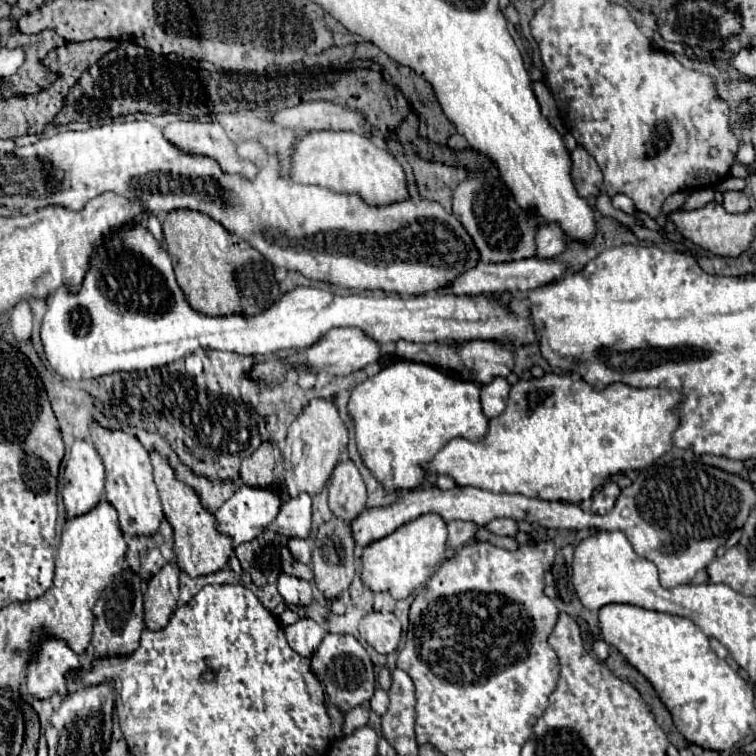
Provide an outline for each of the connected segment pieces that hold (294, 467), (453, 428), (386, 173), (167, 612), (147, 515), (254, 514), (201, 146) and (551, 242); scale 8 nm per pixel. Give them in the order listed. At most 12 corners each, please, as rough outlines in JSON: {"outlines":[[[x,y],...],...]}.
{"outlines":[[[312,399],[284,443],[284,487],[316,495],[348,443],[336,405]],[[414,361],[348,401],[364,465],[418,487],[450,439],[482,439],[480,385]],[[308,131],[290,177],[370,205],[408,197],[402,165],[352,131]],[[168,563],[148,581],[144,623],[164,629],[176,611],[180,567]],[[98,423],[106,501],[124,537],[148,537],[164,513],[148,451]],[[242,485],[216,513],[232,545],[256,539],[286,493]],[[174,121],[162,129],[180,151],[218,161],[224,173],[256,179],[218,123]],[[554,223],[536,229],[536,257],[560,255],[572,239]]]}

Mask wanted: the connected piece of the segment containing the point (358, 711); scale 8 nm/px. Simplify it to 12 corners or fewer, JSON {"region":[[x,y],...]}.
{"region":[[360,705],[344,713],[344,735],[368,723],[368,709]]}

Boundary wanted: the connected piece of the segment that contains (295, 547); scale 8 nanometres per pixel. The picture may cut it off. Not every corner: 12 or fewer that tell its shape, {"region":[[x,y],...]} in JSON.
{"region":[[290,539],[288,549],[300,563],[310,563],[312,551],[306,539]]}

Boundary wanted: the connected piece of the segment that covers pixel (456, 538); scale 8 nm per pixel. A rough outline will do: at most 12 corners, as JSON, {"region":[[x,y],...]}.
{"region":[[448,521],[448,545],[464,545],[480,529],[470,521]]}

